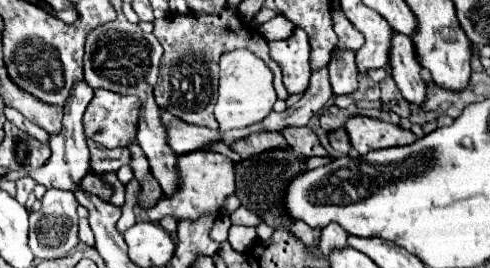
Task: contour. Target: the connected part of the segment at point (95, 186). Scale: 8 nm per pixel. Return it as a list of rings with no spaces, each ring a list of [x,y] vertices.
[[[93,174],[83,176],[83,180],[81,180],[81,188],[87,190],[87,192],[91,192],[91,194],[101,196],[103,200],[109,200],[111,194],[113,194],[111,186],[105,184],[105,182],[101,182],[101,178],[97,178],[97,176],[93,176]]]

